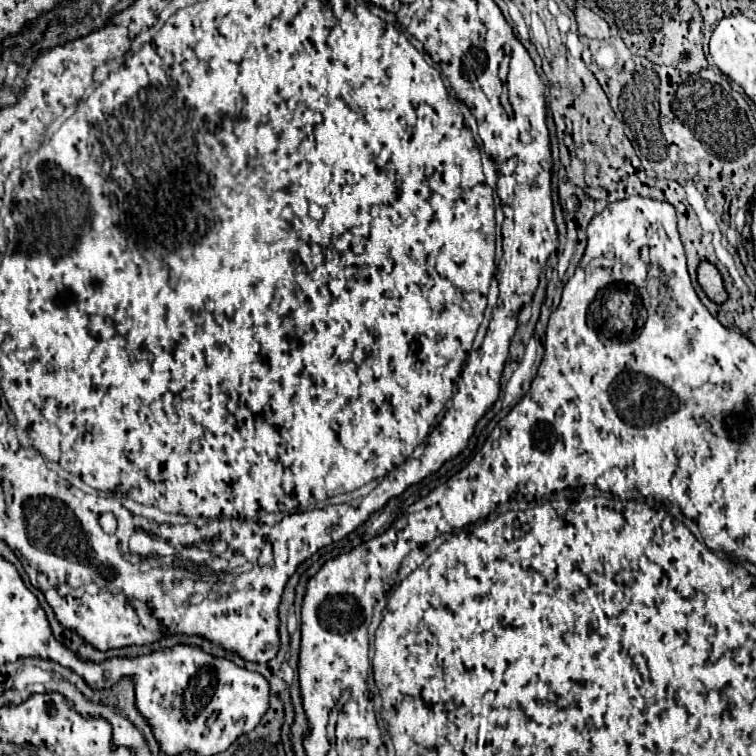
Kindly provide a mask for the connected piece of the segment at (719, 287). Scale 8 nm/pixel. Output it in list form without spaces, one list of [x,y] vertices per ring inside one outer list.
[[[701,262],[697,268],[697,280],[699,280],[699,286],[703,288],[703,292],[709,296],[709,300],[713,300],[715,304],[723,304],[727,300],[727,290],[723,286],[723,278],[713,264]]]

